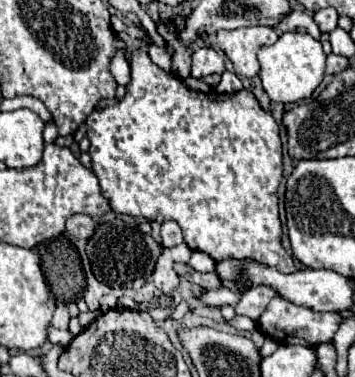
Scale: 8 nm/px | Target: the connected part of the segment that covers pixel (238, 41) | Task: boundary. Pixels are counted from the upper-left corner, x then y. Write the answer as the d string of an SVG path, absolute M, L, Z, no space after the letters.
M243 27L235 31L217 31L217 43L235 67L239 77L255 77L259 73L257 49L263 45L273 45L279 35L271 27Z

